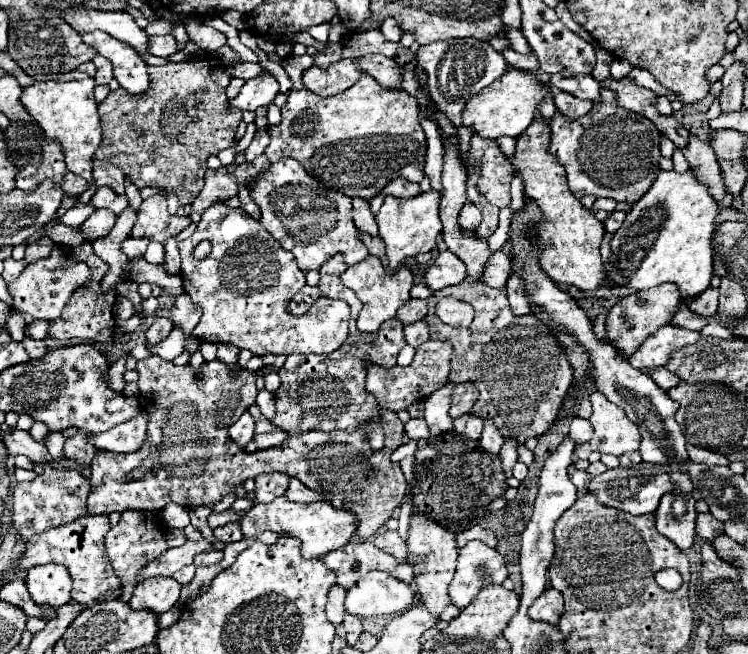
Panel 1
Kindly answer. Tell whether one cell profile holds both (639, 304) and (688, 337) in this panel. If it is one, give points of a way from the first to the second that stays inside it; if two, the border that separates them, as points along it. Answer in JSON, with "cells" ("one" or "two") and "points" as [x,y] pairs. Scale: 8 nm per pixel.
{"cells":"two","points":[[628,359],[636,353],[636,350],[638,350],[650,334],[655,334],[660,328],[669,325]]}

